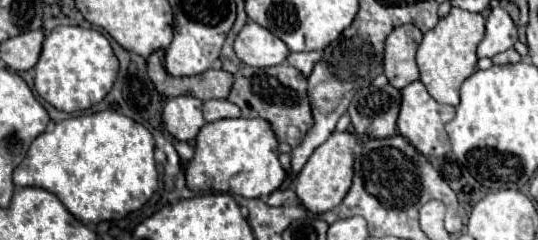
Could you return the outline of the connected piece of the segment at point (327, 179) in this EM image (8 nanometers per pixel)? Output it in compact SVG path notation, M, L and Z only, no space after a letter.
M334 131L320 147L314 149L310 159L302 167L302 173L296 177L296 185L294 185L294 193L306 211L326 213L326 211L334 209L336 205L340 205L340 201L344 199L344 195L348 193L348 189L352 185L352 173L354 173L352 149L354 149L354 145L356 145L356 137L352 133Z

